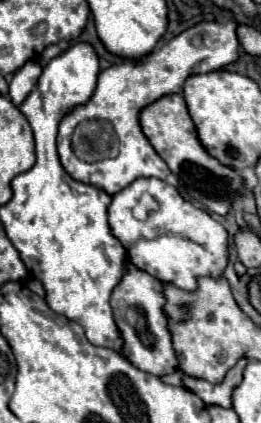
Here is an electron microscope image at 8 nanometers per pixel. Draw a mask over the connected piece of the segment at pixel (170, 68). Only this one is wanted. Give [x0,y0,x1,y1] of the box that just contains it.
[58,19,240,195]

